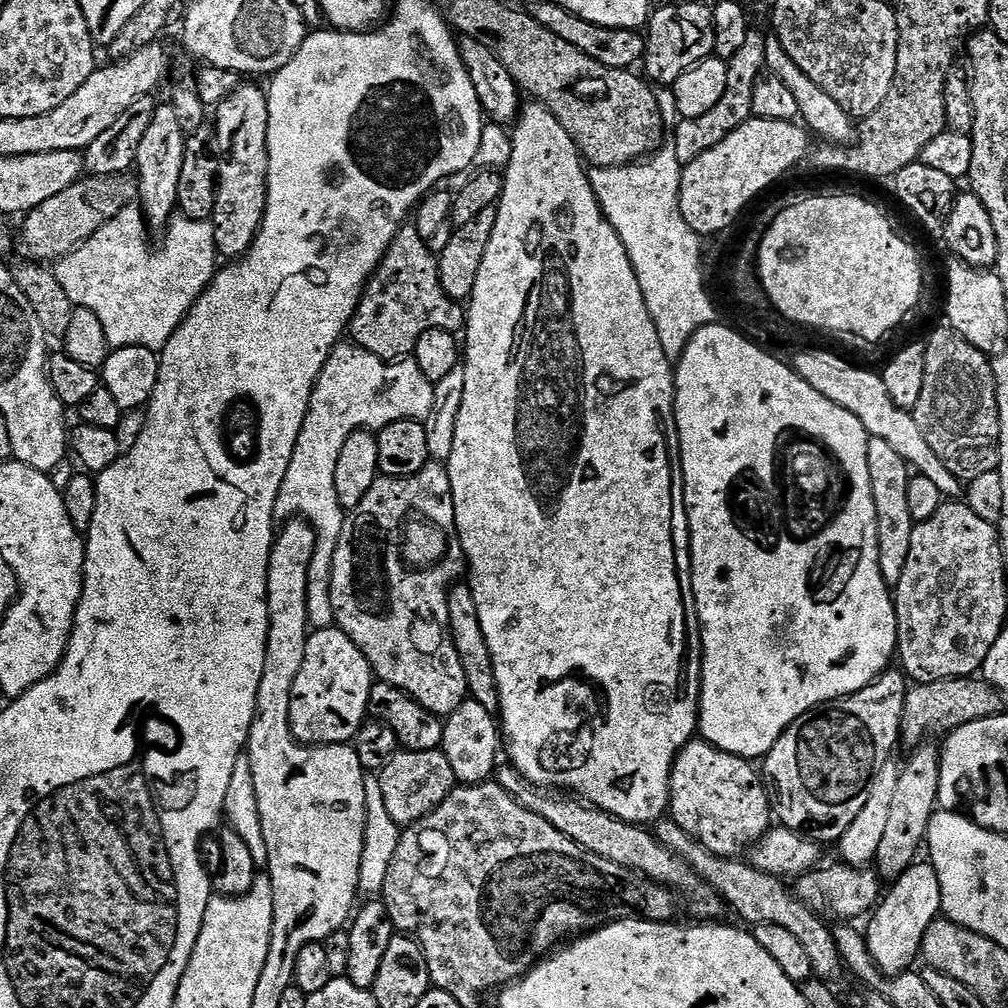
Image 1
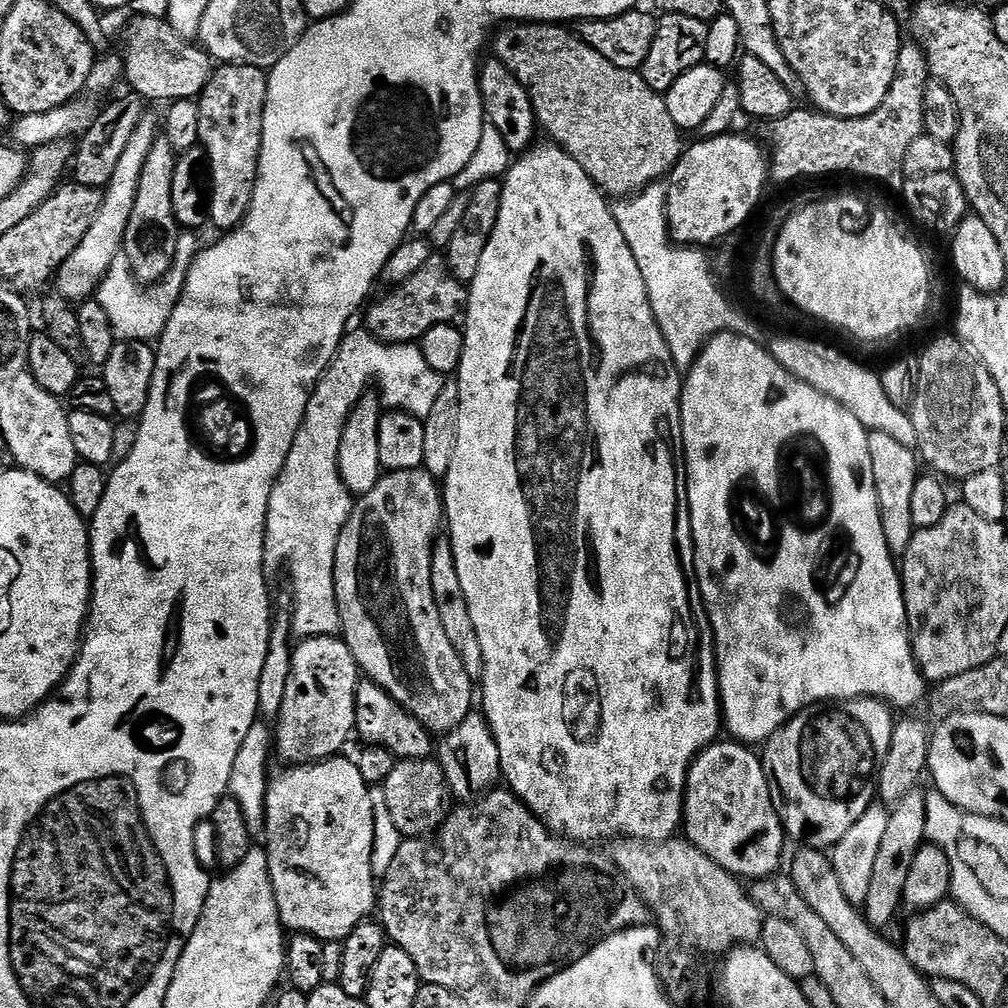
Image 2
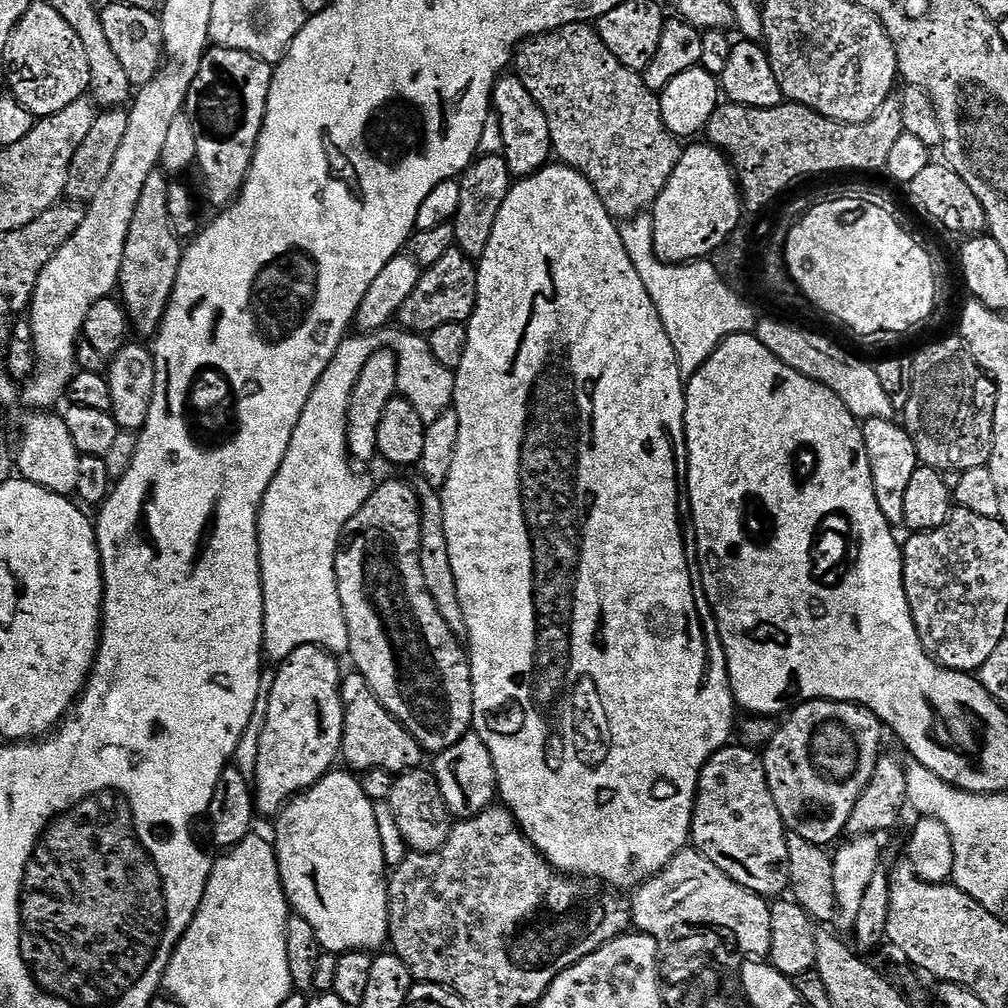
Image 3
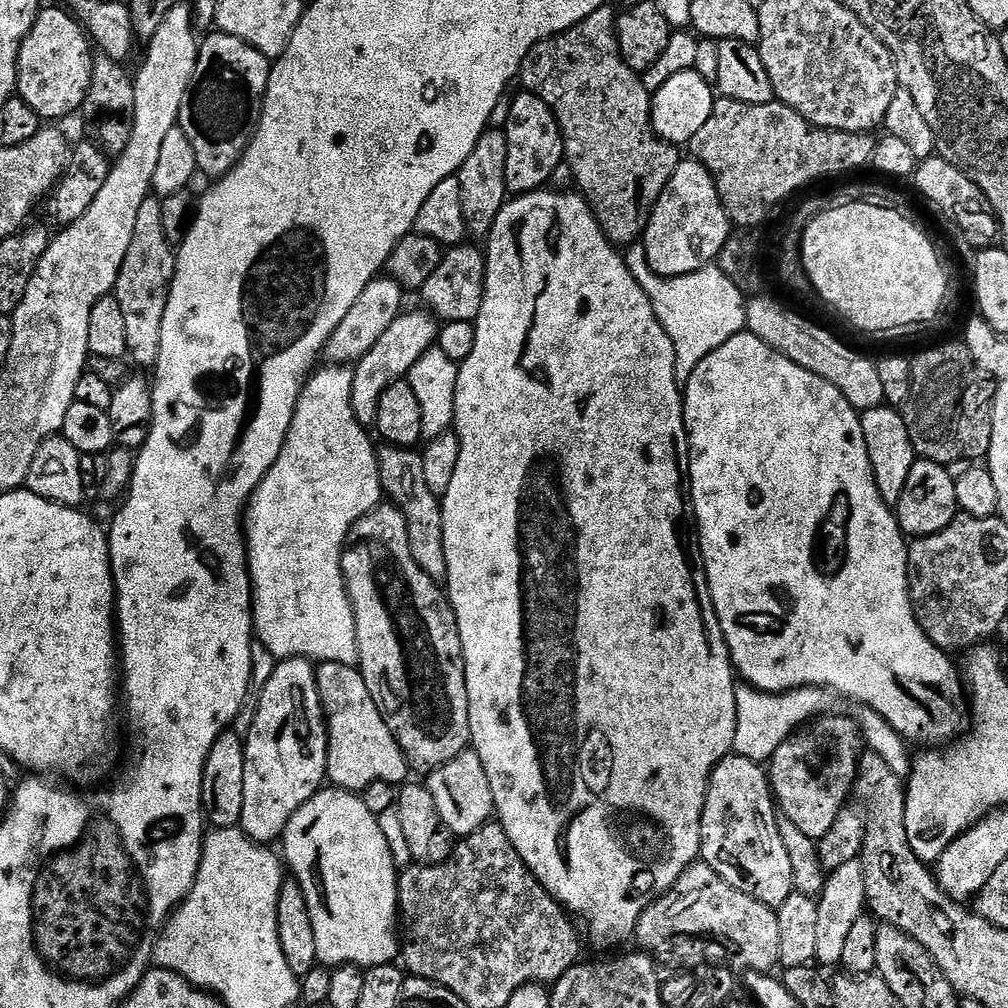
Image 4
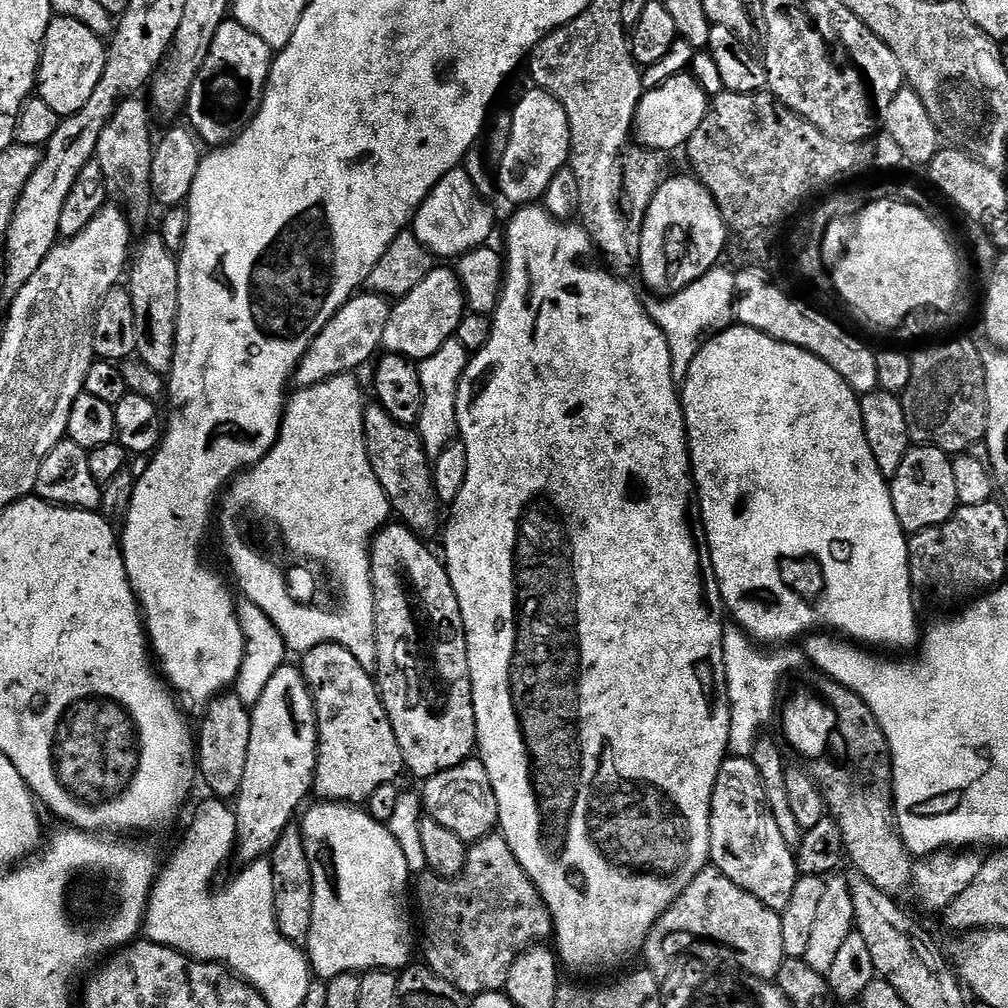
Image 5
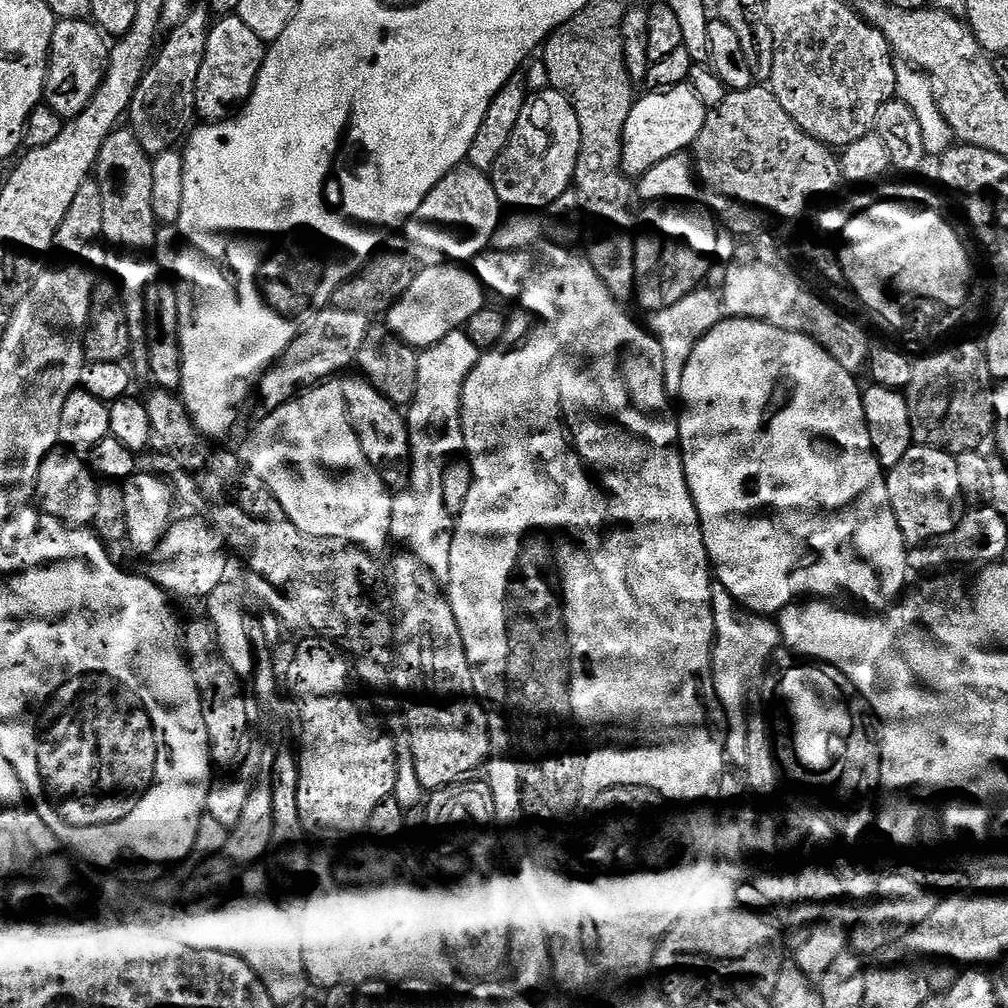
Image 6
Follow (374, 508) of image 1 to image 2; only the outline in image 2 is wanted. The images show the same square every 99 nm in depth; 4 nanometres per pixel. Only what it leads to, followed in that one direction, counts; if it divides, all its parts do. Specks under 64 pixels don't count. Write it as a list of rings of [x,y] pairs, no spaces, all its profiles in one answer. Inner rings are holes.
[[[385,471],[374,490],[359,497],[353,507],[338,538],[338,550],[334,558],[340,632],[350,646],[350,654],[354,654],[357,666],[367,679],[382,686],[386,694],[390,694],[407,712],[414,714],[433,734],[453,732],[474,708],[474,682],[466,674],[466,666],[462,666],[458,650],[454,650],[454,646],[450,646],[450,638],[446,638],[442,618],[438,618],[438,606],[434,606],[434,590],[430,582],[432,548],[442,532],[443,506],[441,481],[429,472]],[[415,580],[420,583],[417,588],[412,585]]]

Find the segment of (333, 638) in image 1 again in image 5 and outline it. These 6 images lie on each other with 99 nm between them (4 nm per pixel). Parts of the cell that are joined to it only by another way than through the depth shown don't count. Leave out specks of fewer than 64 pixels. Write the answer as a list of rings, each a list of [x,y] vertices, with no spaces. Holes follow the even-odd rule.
[[[280,667],[266,682],[262,694],[255,697],[251,713],[253,733],[250,734],[249,760],[239,795],[234,800],[234,856],[244,866],[265,859],[293,823],[295,816],[292,815],[301,811],[300,803],[313,791],[316,756],[320,753],[316,704],[299,667]]]

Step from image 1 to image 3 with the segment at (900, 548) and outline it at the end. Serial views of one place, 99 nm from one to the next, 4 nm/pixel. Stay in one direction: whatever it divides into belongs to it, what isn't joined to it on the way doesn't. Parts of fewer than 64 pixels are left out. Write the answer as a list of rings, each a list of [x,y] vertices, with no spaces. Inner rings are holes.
[[[870,418],[863,421],[862,427],[878,506],[882,514],[886,514],[889,524],[900,526],[904,524],[906,514],[906,490],[910,487],[910,478],[914,478],[914,470],[921,467],[921,463],[914,446],[914,438],[903,423],[896,421],[895,424],[894,421],[892,418]]]

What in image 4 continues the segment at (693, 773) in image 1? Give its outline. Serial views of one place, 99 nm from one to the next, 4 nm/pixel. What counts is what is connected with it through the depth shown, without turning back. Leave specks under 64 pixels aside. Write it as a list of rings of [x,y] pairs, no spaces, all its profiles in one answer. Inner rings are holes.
[[[729,754],[712,771],[702,810],[699,859],[716,870],[730,886],[779,910],[794,890],[794,870],[782,842],[778,805],[763,763]]]

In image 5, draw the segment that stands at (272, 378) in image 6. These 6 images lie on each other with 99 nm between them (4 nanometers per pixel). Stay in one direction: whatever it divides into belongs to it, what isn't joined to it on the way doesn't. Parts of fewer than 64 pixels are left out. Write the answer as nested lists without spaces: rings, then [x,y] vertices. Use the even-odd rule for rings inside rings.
[[[364,290],[353,295],[352,299],[347,300],[336,311],[334,318],[330,318],[330,322],[326,322],[324,329],[316,333],[314,342],[296,365],[295,387],[297,389],[309,388],[335,376],[355,373],[357,371],[355,368],[362,367],[368,359],[371,361],[381,351],[382,334],[386,334],[386,322],[391,313],[392,304],[389,297],[377,296],[371,290]]]

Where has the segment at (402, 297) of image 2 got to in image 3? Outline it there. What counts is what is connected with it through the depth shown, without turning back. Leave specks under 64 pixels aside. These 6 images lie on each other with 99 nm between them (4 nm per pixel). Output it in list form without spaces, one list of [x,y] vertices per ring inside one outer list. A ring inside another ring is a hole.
[[[451,248],[443,258],[434,262],[434,266],[421,271],[418,286],[414,286],[414,294],[410,294],[402,306],[399,323],[404,323],[401,325],[405,329],[420,334],[443,324],[467,321],[476,308],[477,294],[476,264],[459,248]]]

